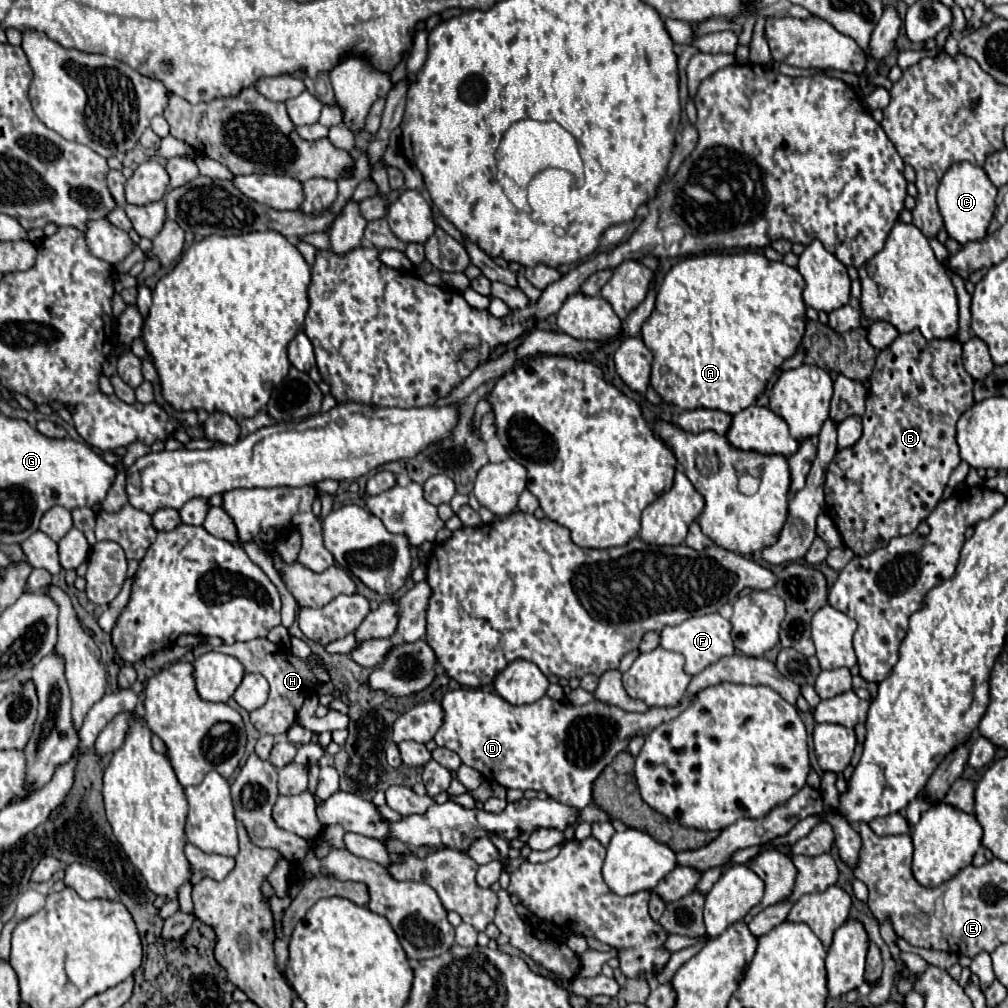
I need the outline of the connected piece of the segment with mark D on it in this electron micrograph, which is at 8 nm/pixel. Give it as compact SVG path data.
M460 688L448 692L442 698L444 724L434 740L438 746L454 750L460 756L462 764L476 768L488 782L496 782L504 788L542 790L550 798L582 810L592 804L592 784L596 782L600 772L614 760L614 756L628 748L630 738L634 738L636 734L650 734L664 720L670 720L672 716L682 712L690 702L690 698L684 698L676 708L650 708L644 714L634 714L600 700L574 706L562 700L552 700L550 696L542 696L534 704L512 706L496 692Z

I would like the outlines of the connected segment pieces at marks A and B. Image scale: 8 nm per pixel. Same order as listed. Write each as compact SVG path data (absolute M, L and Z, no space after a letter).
M758 252L700 254L676 262L658 286L656 308L642 324L642 340L652 352L652 388L662 400L682 408L716 408L736 414L756 402L768 380L790 358L804 336L804 280L784 262L770 262Z
M912 332L912 334L900 334L888 348L880 350L876 356L876 366L874 372L870 376L870 392L866 398L866 412L862 416L862 424L864 424L864 434L862 438L852 446L852 448L844 448L838 450L830 468L828 468L828 476L826 476L826 514L832 518L832 522L836 524L836 528L842 534L844 546L848 546L856 556L866 556L878 548L884 548L892 538L896 536L906 536L912 534L918 524L922 520L926 520L926 516L932 512L932 508L938 504L938 500L944 494L944 488L948 484L950 474L954 472L954 468L962 462L960 454L958 454L958 444L956 444L956 422L958 418L972 408L974 398L972 398L972 376L968 376L968 372L964 370L962 364L962 344L956 338L948 338L948 340L924 340L920 336L920 332Z

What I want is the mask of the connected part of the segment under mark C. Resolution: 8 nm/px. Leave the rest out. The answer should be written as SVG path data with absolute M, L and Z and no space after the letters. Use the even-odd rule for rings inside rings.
M970 162L952 164L942 176L938 186L938 206L948 236L960 244L982 240L994 214L994 200L996 200L996 186L988 180L982 168L972 166Z

